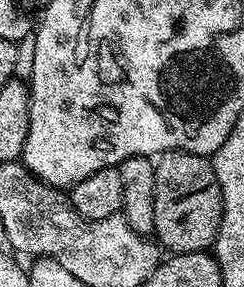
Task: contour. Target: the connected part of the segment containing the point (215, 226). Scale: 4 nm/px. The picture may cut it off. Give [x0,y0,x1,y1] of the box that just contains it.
[154,151,224,255]

